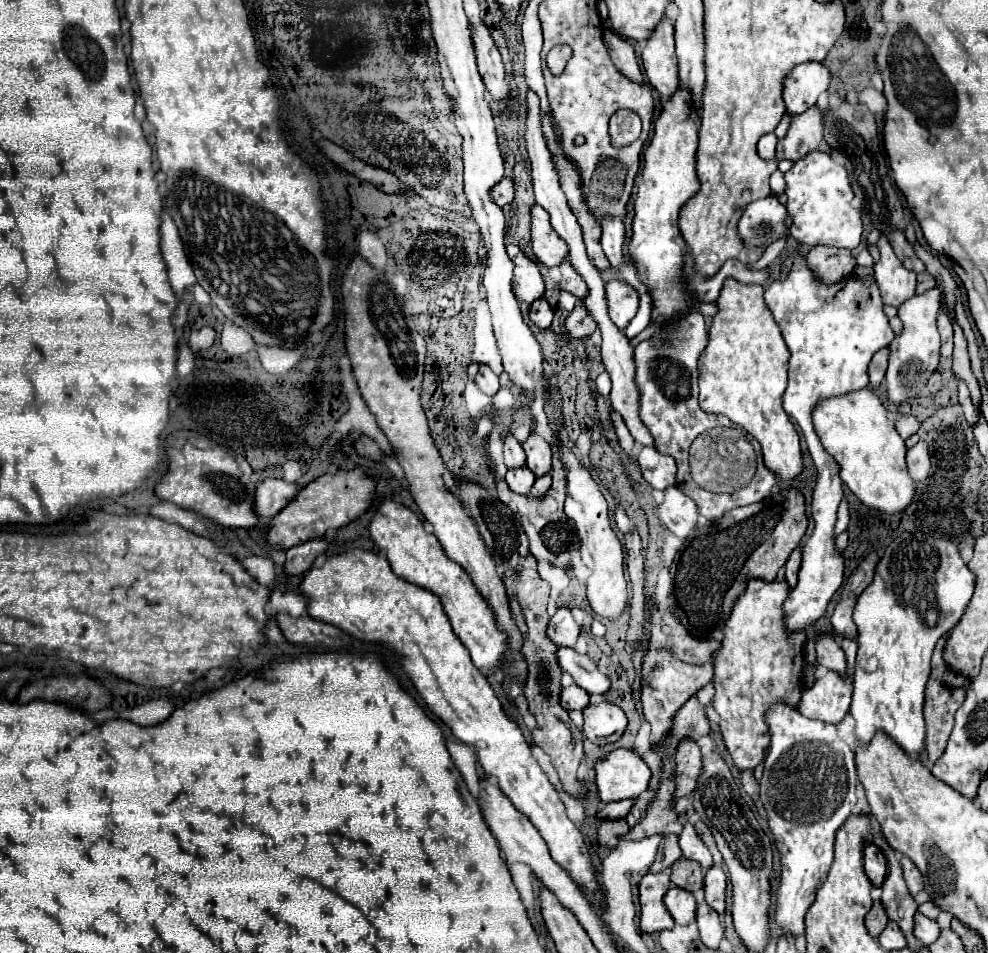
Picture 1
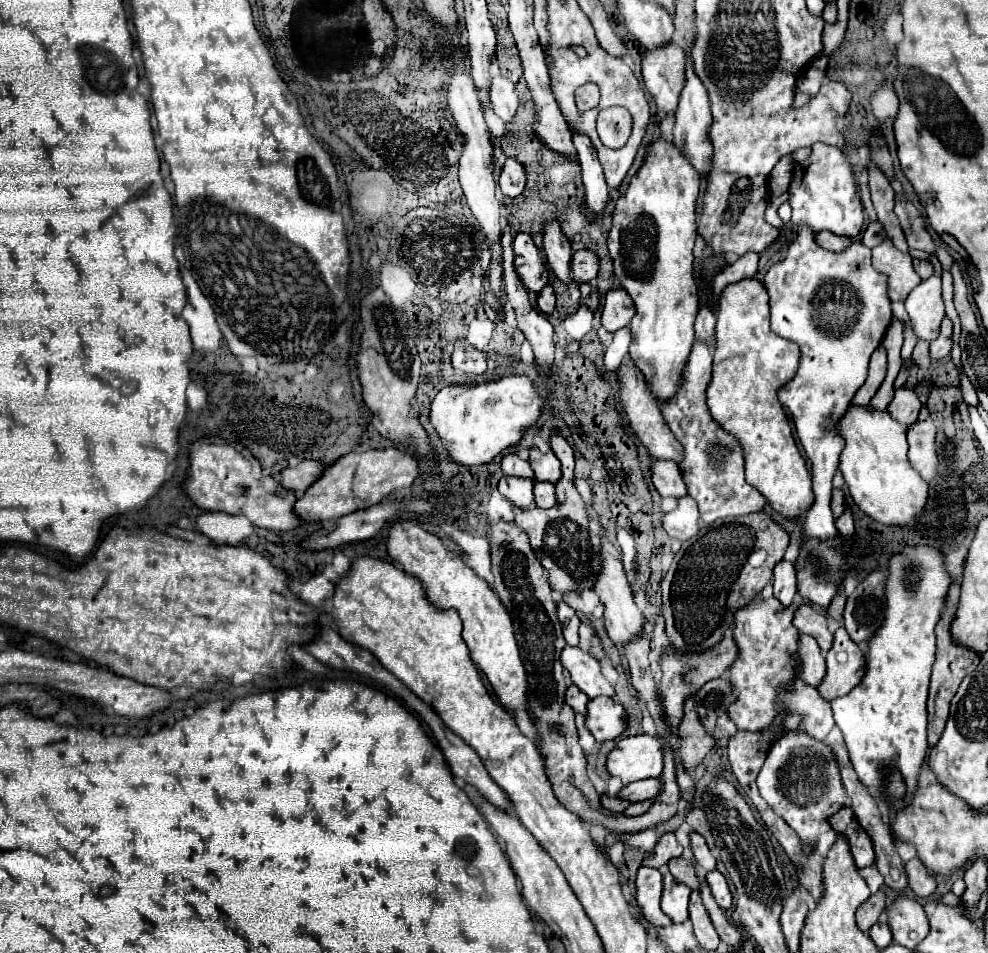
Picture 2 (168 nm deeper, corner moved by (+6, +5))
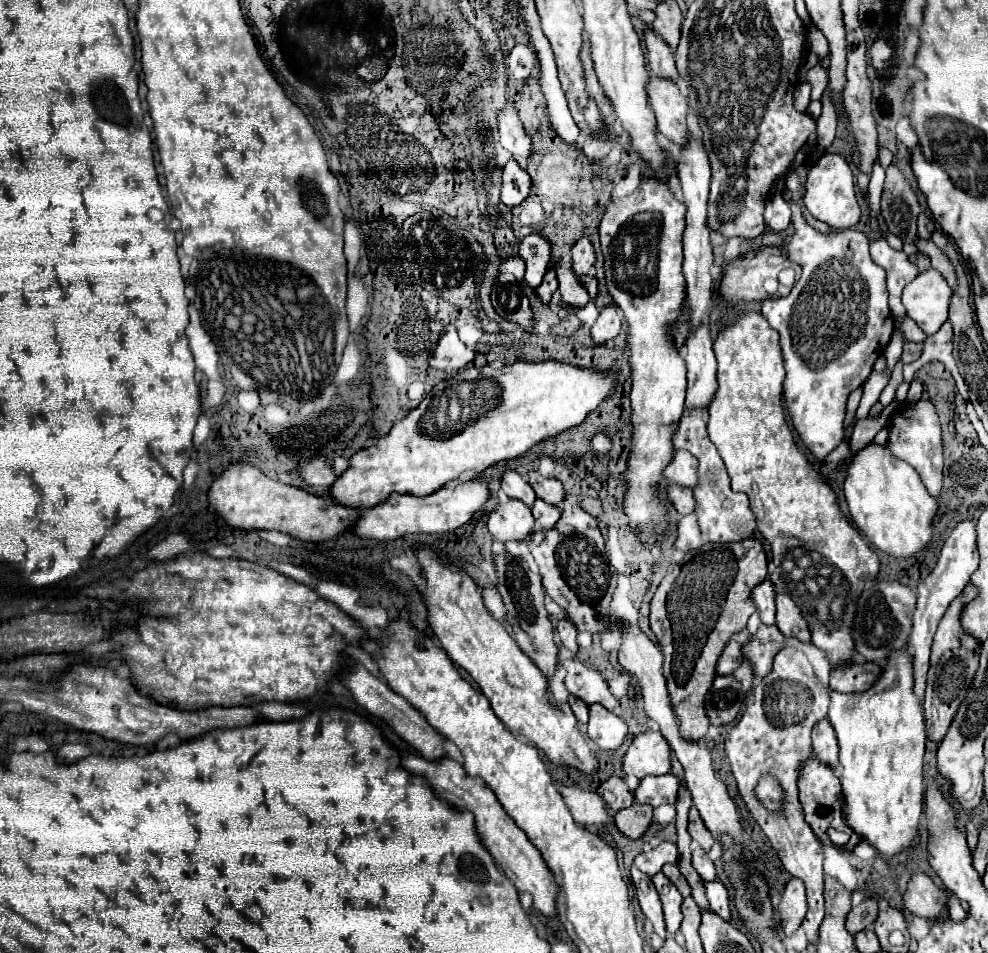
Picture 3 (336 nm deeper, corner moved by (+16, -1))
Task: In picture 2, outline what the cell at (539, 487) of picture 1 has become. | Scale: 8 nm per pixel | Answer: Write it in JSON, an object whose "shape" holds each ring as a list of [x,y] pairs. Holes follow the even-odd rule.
{"shape":[[[536,481],[534,483],[534,501],[538,507],[552,507],[556,503],[556,495],[554,495],[554,485],[546,483],[546,481]]]}

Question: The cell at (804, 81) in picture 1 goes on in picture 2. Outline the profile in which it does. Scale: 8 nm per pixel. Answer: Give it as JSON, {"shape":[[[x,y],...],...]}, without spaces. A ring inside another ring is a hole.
{"shape":[[[820,55],[814,59],[798,77],[796,81],[796,93],[816,95],[822,83],[828,79],[828,55]]]}

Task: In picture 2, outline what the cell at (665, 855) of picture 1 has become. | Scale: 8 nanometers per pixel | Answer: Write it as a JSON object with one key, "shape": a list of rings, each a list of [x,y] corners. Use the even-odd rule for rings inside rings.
{"shape":[[[664,833],[656,843],[656,847],[644,855],[644,865],[658,869],[666,865],[672,857],[680,857],[680,855],[682,855],[682,845],[676,841],[674,833]]]}

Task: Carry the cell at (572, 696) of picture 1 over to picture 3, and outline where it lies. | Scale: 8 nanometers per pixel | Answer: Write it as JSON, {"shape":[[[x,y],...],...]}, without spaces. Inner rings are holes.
{"shape":[[[574,695],[568,697],[568,703],[570,703],[570,707],[572,707],[576,719],[578,719],[580,723],[588,723],[588,705],[580,703],[580,699],[576,699]]]}

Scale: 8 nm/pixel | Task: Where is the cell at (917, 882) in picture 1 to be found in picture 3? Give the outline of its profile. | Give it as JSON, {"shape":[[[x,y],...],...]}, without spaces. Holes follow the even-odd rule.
{"shape":[[[914,873],[908,883],[908,891],[904,893],[904,905],[916,917],[936,921],[942,917],[942,911],[948,905],[950,897],[952,893],[936,887],[928,875]]]}

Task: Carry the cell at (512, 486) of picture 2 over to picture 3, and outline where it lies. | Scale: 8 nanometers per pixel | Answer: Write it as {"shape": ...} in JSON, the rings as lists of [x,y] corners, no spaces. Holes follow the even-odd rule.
{"shape":[[[510,499],[508,503],[496,505],[496,509],[490,513],[488,529],[500,543],[528,541],[534,531],[534,517],[524,503]]]}

